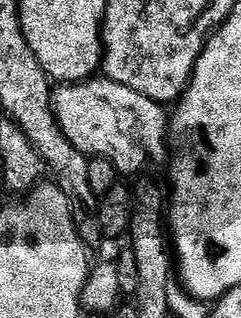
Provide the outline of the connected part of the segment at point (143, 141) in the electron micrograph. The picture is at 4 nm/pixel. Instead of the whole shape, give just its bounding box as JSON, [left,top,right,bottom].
[53,78,168,177]

